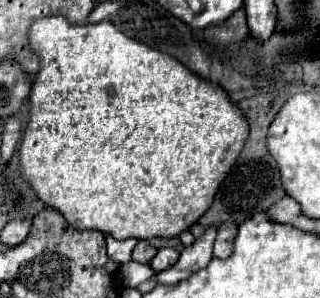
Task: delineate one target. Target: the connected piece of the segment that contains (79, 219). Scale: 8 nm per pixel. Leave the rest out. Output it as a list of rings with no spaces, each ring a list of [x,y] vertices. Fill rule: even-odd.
[[[45,17],[31,27],[29,41],[33,51],[41,57],[41,71],[33,83],[33,91],[29,97],[31,117],[25,127],[19,149],[21,149],[21,175],[37,193],[37,197],[47,207],[55,207],[75,229],[99,229],[101,233],[109,233],[115,239],[129,239],[129,237],[173,239],[179,237],[183,231],[187,231],[193,223],[197,223],[203,211],[211,207],[219,185],[229,175],[249,135],[247,119],[243,111],[235,103],[231,103],[227,91],[205,79],[205,93],[203,93],[203,79],[199,75],[191,73],[175,57],[163,55],[157,49],[151,49],[123,35],[121,31],[115,29],[111,21],[101,21],[95,25],[67,25],[63,17]]]

